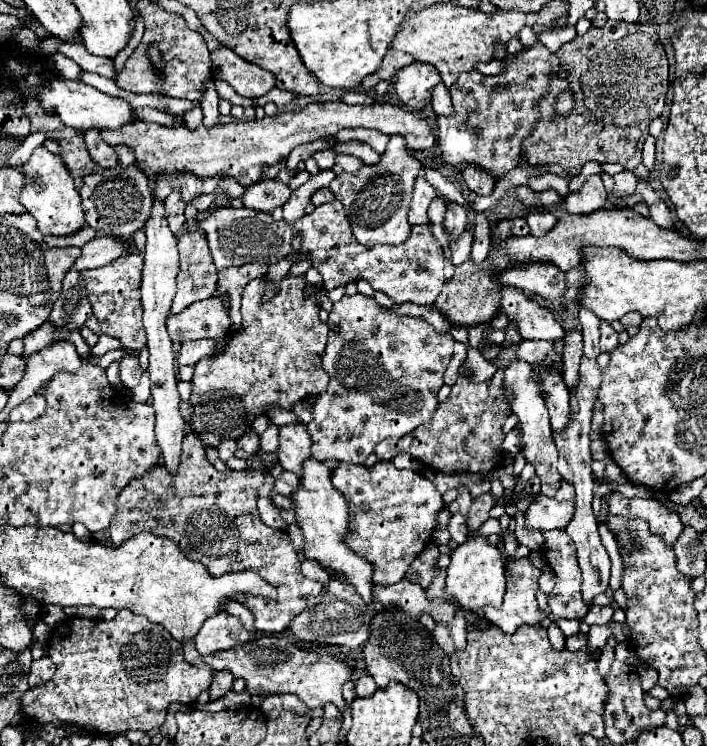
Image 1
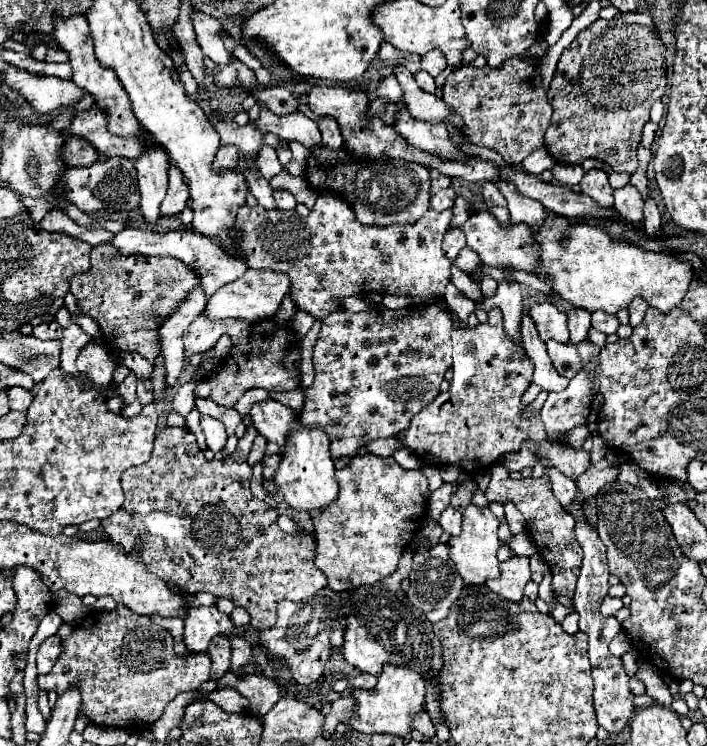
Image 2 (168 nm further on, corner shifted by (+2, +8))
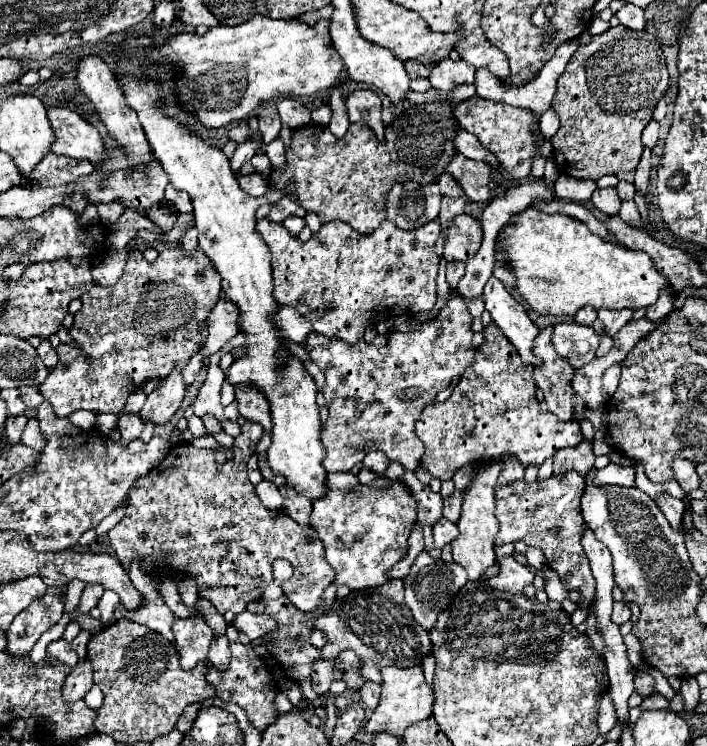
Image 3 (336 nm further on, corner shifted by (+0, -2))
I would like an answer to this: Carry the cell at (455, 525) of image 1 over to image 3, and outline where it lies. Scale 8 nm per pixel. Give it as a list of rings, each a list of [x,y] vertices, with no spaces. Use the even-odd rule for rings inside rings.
[[[441,518],[433,524],[433,542],[435,542],[435,548],[443,548],[445,544],[449,544],[453,538],[457,538],[459,530],[453,522]]]

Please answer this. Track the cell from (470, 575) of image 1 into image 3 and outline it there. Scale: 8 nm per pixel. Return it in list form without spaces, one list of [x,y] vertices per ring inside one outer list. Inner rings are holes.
[[[491,462],[489,466],[479,468],[473,482],[463,494],[463,506],[461,506],[461,518],[457,522],[459,536],[451,542],[453,548],[453,562],[461,564],[469,580],[479,580],[481,574],[495,564],[495,536],[499,530],[499,522],[495,518],[495,482],[501,472],[501,462]]]

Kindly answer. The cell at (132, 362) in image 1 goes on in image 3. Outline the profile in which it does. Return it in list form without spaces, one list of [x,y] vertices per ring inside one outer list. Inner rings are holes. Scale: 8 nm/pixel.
[[[125,414],[125,416],[119,418],[117,430],[119,430],[119,434],[121,434],[119,442],[127,446],[129,442],[133,442],[133,440],[139,438],[139,434],[141,434],[141,430],[143,430],[143,422],[141,422],[141,418],[139,418],[137,414]]]

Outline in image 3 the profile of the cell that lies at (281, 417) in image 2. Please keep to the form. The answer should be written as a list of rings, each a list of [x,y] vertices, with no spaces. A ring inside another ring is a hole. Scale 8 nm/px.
[[[237,384],[235,386],[235,402],[237,402],[239,414],[243,418],[247,418],[251,422],[259,422],[265,432],[271,432],[269,402],[261,390],[257,390],[249,384]]]

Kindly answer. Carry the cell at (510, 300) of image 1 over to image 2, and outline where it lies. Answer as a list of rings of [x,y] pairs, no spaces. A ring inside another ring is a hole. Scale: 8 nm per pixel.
[[[543,302],[529,308],[529,316],[543,340],[557,340],[557,342],[569,342],[569,330],[567,330],[567,316],[565,312],[557,310],[553,304]]]

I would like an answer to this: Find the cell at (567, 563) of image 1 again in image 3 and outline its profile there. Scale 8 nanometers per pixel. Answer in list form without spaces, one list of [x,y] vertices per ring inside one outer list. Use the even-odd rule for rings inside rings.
[[[567,470],[563,476],[551,476],[543,482],[539,480],[533,484],[527,484],[525,480],[511,482],[507,486],[501,486],[495,494],[497,500],[495,516],[501,526],[495,544],[501,546],[523,540],[527,546],[541,548],[549,568],[557,572],[565,590],[581,592],[579,602],[573,602],[569,598],[563,600],[563,610],[569,614],[579,608],[589,608],[595,596],[595,578],[591,574],[589,560],[581,550],[581,530],[585,530],[585,526],[579,510],[579,500],[583,496],[583,490],[585,490],[585,478],[575,470]]]

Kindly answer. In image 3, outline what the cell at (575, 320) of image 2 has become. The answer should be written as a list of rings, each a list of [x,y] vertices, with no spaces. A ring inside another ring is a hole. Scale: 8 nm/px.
[[[583,306],[583,308],[575,314],[575,322],[577,322],[577,324],[593,324],[595,318],[597,318],[597,310],[593,310],[591,306]]]

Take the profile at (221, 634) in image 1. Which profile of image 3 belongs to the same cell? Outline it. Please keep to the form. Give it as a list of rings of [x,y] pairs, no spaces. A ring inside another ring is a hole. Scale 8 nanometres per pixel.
[[[201,616],[177,618],[173,622],[175,648],[181,656],[181,668],[191,670],[199,660],[207,660],[213,630],[203,622]]]

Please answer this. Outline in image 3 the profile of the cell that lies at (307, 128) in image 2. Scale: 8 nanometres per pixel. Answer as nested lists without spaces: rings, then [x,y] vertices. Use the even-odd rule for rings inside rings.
[[[237,124],[229,130],[229,140],[241,144],[241,142],[245,142],[245,138],[251,138],[251,130],[247,124]]]

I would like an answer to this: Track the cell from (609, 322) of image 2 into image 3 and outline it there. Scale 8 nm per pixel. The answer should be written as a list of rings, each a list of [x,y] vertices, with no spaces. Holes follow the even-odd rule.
[[[597,310],[597,314],[605,326],[603,330],[609,336],[615,336],[617,330],[621,330],[621,326],[625,326],[633,318],[633,310]]]

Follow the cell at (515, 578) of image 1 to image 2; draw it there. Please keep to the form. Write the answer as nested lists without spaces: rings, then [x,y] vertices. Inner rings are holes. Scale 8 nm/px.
[[[513,556],[511,560],[501,564],[501,576],[497,580],[487,580],[487,588],[497,596],[509,602],[523,600],[523,588],[531,580],[529,558],[527,556]]]

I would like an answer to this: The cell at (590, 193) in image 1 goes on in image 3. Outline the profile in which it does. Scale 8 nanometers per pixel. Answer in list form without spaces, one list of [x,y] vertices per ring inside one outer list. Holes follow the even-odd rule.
[[[597,188],[593,192],[591,202],[593,202],[595,208],[599,208],[607,216],[615,216],[619,212],[619,206],[621,206],[621,200],[619,200],[615,188],[603,188],[603,190]]]

